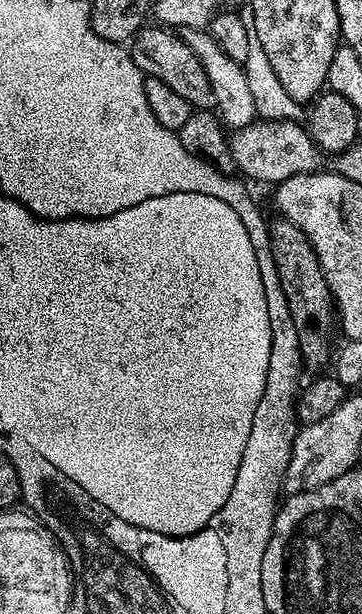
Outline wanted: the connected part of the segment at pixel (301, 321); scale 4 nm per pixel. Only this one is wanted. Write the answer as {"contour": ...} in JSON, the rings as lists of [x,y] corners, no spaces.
{"contour":[[[279,216],[276,217],[276,219],[276,222],[274,223],[272,221],[269,226],[269,233],[271,236],[271,255],[273,256],[273,264],[277,268],[277,276],[281,280],[281,292],[285,292],[285,300],[289,304],[289,316],[293,316],[293,328],[297,328],[297,344],[299,345],[299,355],[303,358],[303,366],[306,367],[306,369],[309,368],[311,370],[319,370],[315,372],[323,372],[326,371],[323,369],[325,369],[326,366],[328,369],[328,367],[330,367],[333,362],[333,350],[331,354],[331,329],[333,329],[334,326],[336,329],[337,326],[337,307],[332,299],[329,284],[325,280],[325,272],[321,268],[317,252],[313,248],[313,244],[305,236],[305,232],[301,232],[301,228],[299,228],[297,224],[293,224],[285,217]]]}

